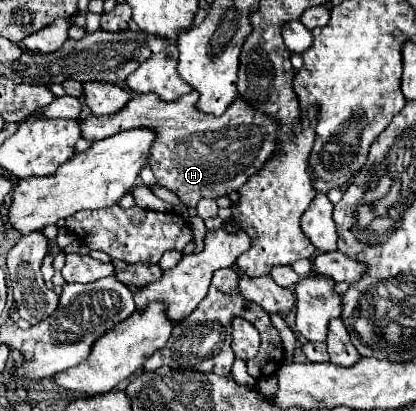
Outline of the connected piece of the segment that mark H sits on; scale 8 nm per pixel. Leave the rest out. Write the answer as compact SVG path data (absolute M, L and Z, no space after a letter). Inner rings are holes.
M191 92L191 94L185 94L185 96L177 98L175 102L161 102L157 98L157 94L143 94L143 96L137 94L127 102L127 106L123 106L123 110L119 110L115 114L107 114L107 116L89 114L85 120L79 120L81 138L97 142L97 140L109 138L109 136L113 136L115 132L121 132L121 130L135 130L135 128L153 130L155 132L155 142L153 142L151 152L149 152L149 166L151 166L157 182L161 186L165 186L167 190L175 192L185 206L197 206L197 202L201 198L219 198L219 196L225 196L231 190L237 190L239 186L243 186L247 182L249 176L259 172L261 166L273 154L275 138L277 138L277 126L279 126L275 118L271 118L267 114L259 114L259 110L255 112L241 98L237 98L221 116L201 114L195 108L197 98L199 98L199 94ZM255 114L257 114L257 126L251 126Z

